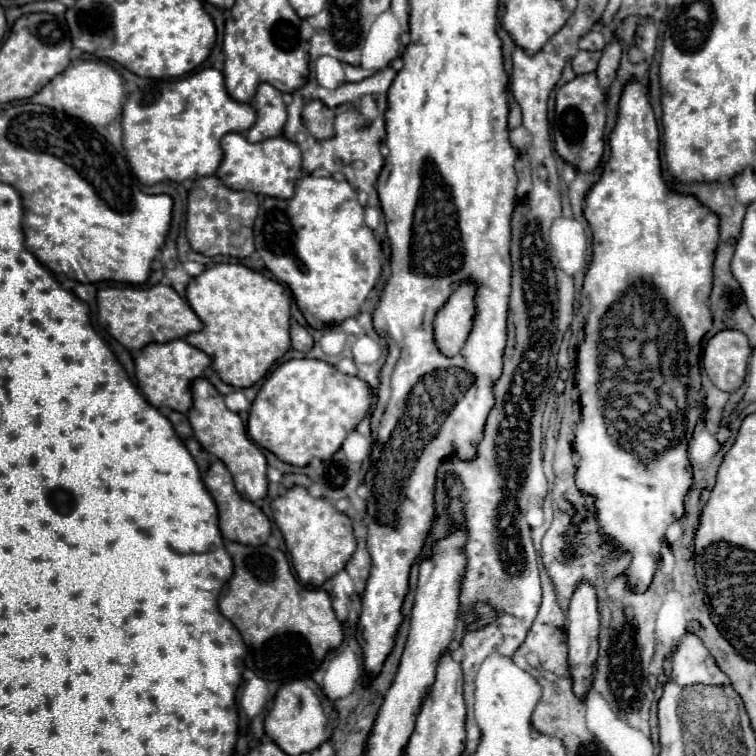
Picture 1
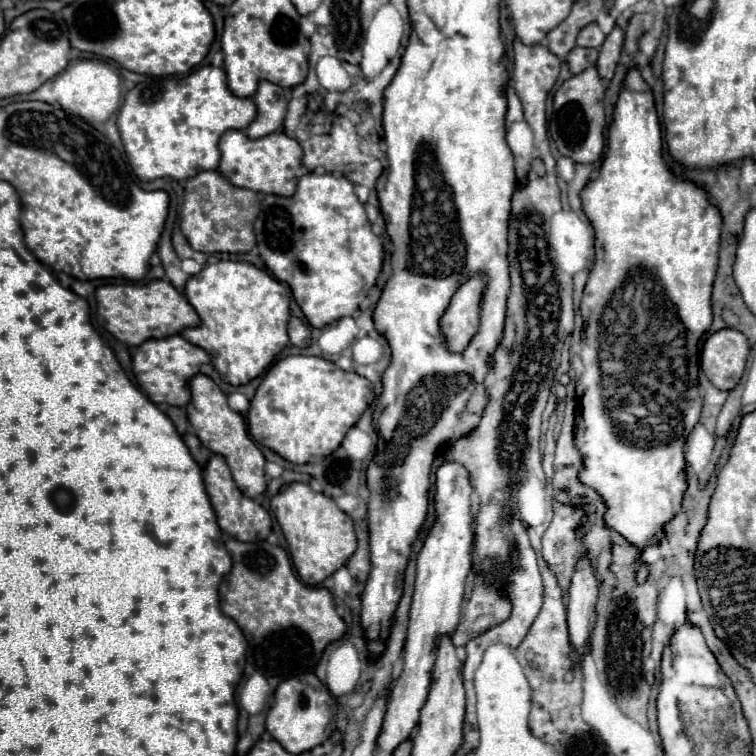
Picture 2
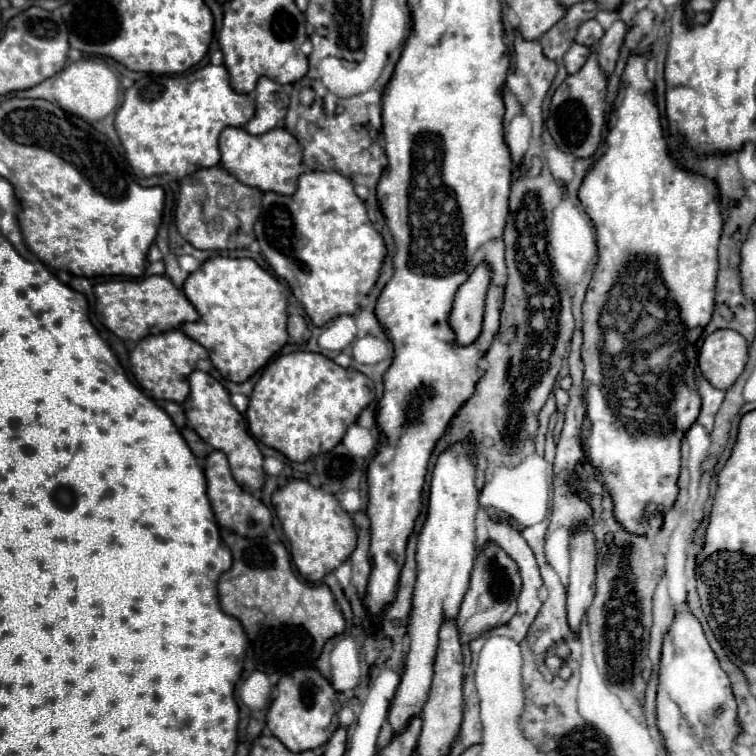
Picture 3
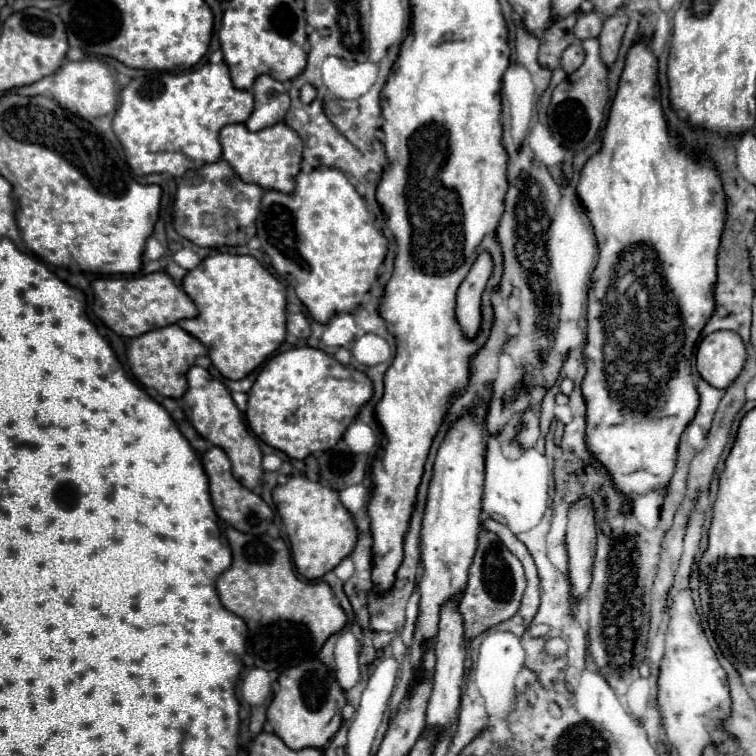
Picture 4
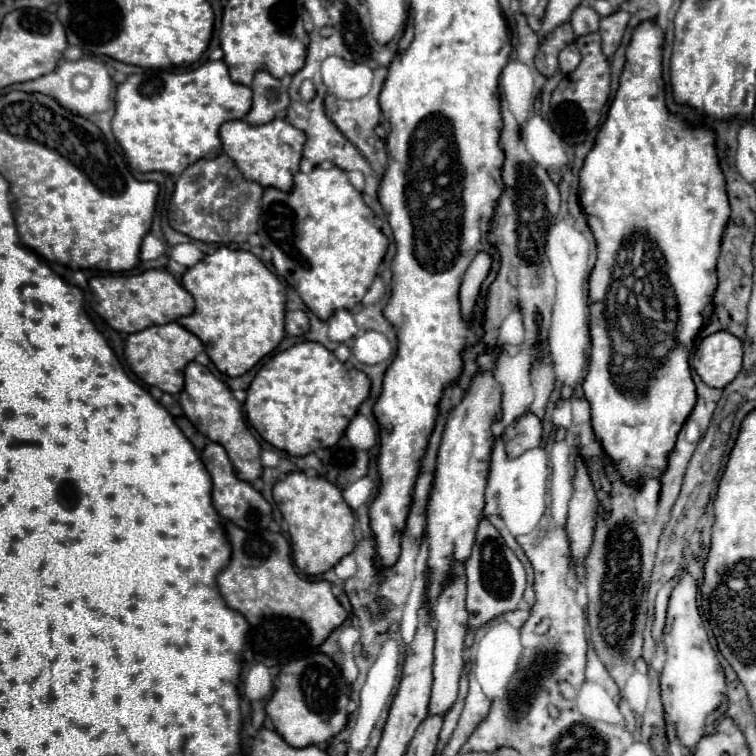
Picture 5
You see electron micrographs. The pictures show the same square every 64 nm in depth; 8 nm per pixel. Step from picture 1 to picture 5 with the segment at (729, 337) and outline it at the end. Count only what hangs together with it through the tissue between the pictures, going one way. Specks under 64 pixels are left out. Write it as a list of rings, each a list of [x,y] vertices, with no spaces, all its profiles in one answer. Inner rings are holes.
[[[714,332],[698,344],[692,366],[704,384],[724,388],[742,368],[742,342],[730,332]]]

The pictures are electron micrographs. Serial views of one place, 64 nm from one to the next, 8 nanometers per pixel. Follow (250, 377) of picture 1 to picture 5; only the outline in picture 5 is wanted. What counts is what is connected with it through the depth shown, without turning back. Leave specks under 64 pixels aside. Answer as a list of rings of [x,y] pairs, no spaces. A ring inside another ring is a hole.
[[[220,246],[184,272],[182,286],[194,296],[196,306],[190,316],[176,322],[204,342],[210,360],[222,374],[242,376],[270,354],[286,334],[286,290],[252,252]]]

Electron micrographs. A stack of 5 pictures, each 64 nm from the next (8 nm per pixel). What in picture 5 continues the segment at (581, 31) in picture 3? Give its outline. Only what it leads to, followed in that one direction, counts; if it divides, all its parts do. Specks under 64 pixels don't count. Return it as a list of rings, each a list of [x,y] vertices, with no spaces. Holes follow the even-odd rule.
[[[584,4],[576,6],[576,12],[572,12],[570,16],[570,24],[576,36],[598,32],[598,22],[600,22],[600,16],[590,6],[584,6]]]

